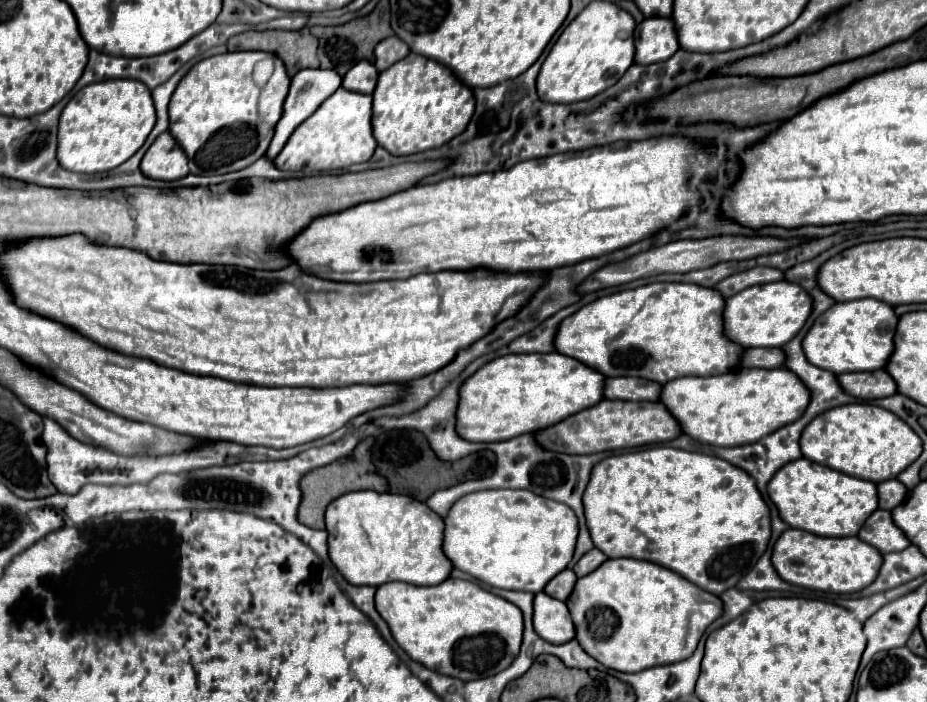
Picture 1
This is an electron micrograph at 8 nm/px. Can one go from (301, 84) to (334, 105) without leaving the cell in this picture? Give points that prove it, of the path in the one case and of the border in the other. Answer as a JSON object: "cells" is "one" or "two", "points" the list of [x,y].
{"cells":"two","points":[[273,160],[282,151],[290,135],[308,117],[311,117],[314,111],[332,93],[335,93],[342,86]]}

